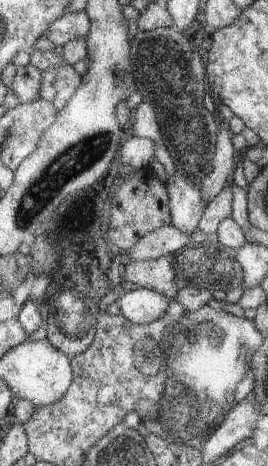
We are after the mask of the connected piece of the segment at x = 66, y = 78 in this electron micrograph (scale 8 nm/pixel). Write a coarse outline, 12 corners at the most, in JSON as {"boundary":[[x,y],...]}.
{"boundary":[[72,65],[43,71],[39,98],[62,110],[81,83]]}

